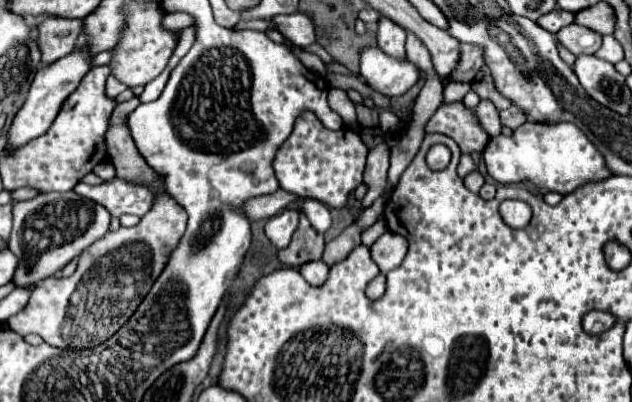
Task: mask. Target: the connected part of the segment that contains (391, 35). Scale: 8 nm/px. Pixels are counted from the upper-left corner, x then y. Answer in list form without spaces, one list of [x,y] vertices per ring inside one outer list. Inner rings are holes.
[[[380,17],[378,21],[378,47],[392,57],[404,57],[404,43],[406,43],[406,29],[398,23],[390,21],[388,17]]]

